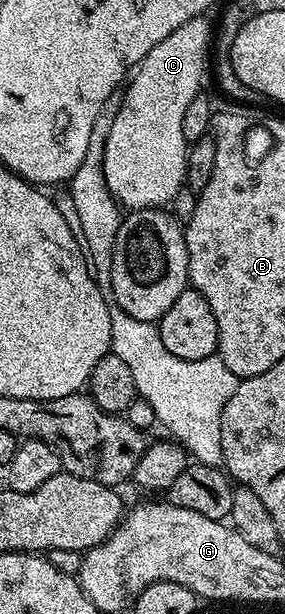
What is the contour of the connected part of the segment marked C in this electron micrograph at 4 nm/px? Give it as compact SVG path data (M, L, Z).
M197 16L184 22L184 26L176 26L176 30L172 30L164 42L148 50L121 93L122 105L118 112L113 113L103 148L102 166L107 188L123 209L162 208L169 205L185 185L188 141L184 138L184 114L203 91L206 63L209 65L212 60L212 24L208 21L206 16Z

